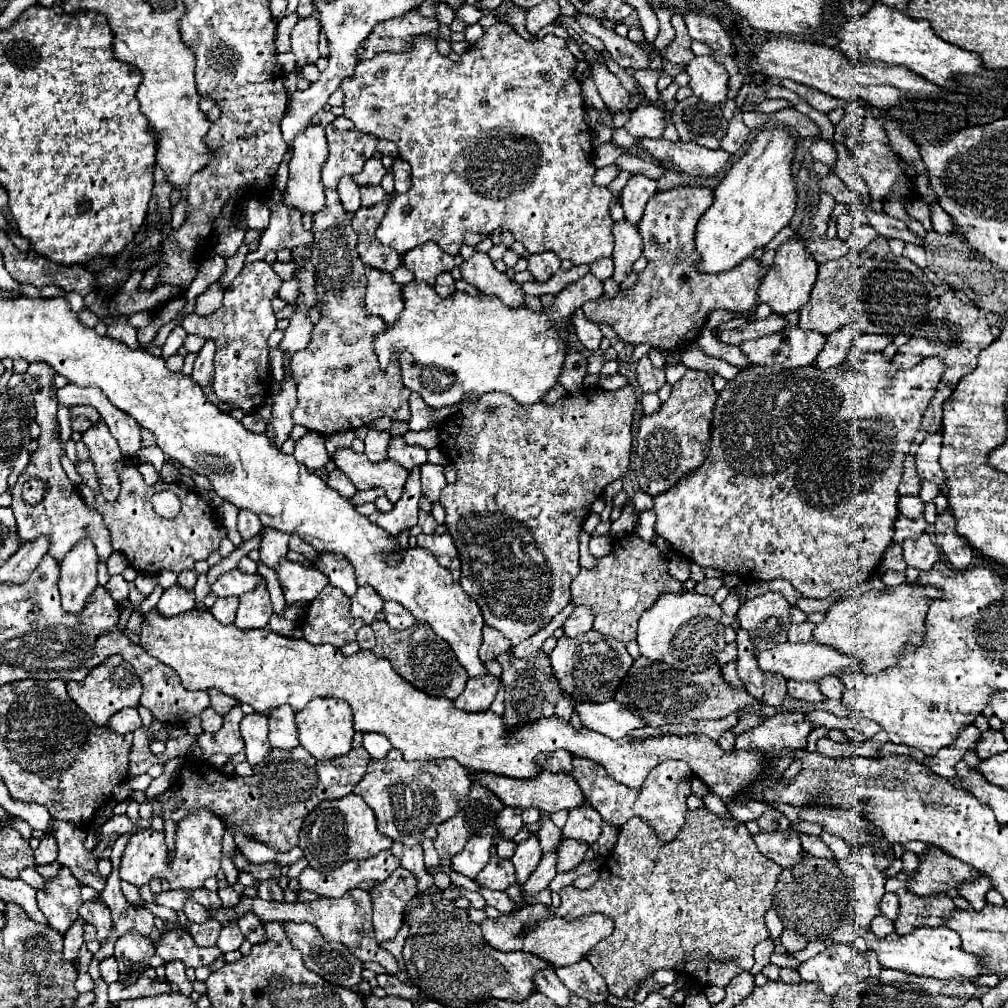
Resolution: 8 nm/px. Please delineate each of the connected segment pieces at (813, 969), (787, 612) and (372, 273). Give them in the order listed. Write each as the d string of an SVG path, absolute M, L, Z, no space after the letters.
M831 944L815 958L799 966L803 980L821 982L823 992L833 996L841 986L861 982L869 976L869 964L865 954L857 952L849 944Z
M767 592L741 604L737 612L737 620L747 630L749 640L755 644L757 650L771 650L777 644L787 642L787 630L791 626L791 604L785 600L781 592Z
M367 266L367 294L365 308L369 314L379 314L387 324L393 324L403 310L403 300L399 298L401 286L393 282L389 272Z

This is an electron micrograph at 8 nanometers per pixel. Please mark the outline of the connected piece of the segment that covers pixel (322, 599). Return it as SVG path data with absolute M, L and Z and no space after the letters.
M327 584L319 596L309 604L301 630L311 644L331 644L343 648L353 642L363 620L349 614L349 598L341 590Z

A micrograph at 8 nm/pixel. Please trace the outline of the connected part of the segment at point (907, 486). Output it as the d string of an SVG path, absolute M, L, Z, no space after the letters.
M909 454L909 456L905 458L905 462L903 462L903 466L905 466L905 468L903 468L903 480L901 480L901 484L899 484L899 494L901 494L901 496L907 496L907 494L917 496L917 494L919 494L921 478L919 478L917 468L915 468L915 456Z

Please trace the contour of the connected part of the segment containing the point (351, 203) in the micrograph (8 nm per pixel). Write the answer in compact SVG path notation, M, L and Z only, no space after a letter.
M343 176L339 180L339 186L337 186L337 192L341 196L341 204L347 212L357 212L359 206L361 206L361 200L359 200L359 186L353 182L351 176Z

